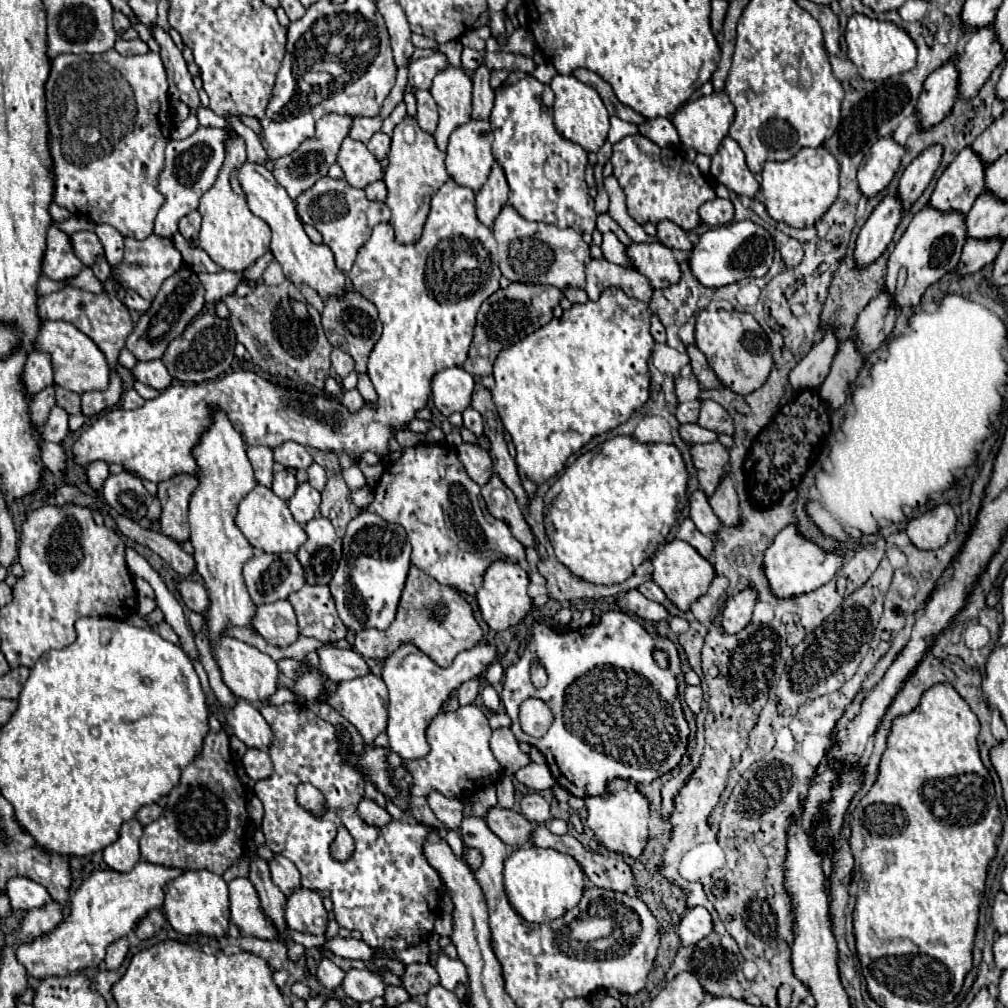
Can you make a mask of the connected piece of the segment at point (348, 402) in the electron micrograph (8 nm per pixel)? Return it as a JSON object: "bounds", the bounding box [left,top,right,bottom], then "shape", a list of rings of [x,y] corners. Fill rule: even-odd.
{"bounds":[340,389,364,411],"shape":[[[356,389],[344,391],[340,401],[342,401],[344,407],[348,407],[348,411],[360,411],[360,407],[364,407],[364,399],[362,399],[362,395]]]}

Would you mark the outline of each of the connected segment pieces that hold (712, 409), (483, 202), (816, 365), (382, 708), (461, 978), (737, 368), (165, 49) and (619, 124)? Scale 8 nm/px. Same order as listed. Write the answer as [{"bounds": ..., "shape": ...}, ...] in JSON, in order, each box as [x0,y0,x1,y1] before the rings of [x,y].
[{"bounds":[698,399,734,435],"shape":[[[704,399],[702,401],[698,425],[704,427],[704,429],[710,429],[714,433],[726,433],[726,435],[734,433],[730,415],[716,401],[712,401],[712,399]]]},{"bounds":[476,163,508,227],"shape":[[[494,163],[488,181],[476,193],[476,213],[478,219],[492,227],[494,219],[498,217],[500,209],[508,201],[508,183],[504,179],[504,171],[500,171],[500,163]]]},{"bounds":[788,329,836,399],"shape":[[[828,329],[822,337],[820,343],[816,343],[810,353],[790,371],[788,377],[788,397],[792,399],[792,395],[796,395],[796,391],[800,391],[800,387],[820,387],[820,383],[824,383],[828,371],[830,371],[830,363],[836,355],[836,335],[832,329]]]},{"bounds":[321,673,388,743],"shape":[[[374,673],[344,681],[338,685],[336,693],[327,694],[321,698],[321,702],[334,707],[340,715],[344,715],[364,737],[366,743],[372,743],[376,735],[380,735],[386,729],[386,709],[388,709],[388,689],[380,677]]]},{"bounds":[436,953,468,989],"shape":[[[438,953],[438,961],[436,961],[436,971],[440,977],[440,985],[446,989],[454,989],[456,985],[464,985],[468,981],[468,973],[464,963],[460,963],[460,959],[450,959],[446,953]]]},{"bounds":[696,311,772,395],"shape":[[[700,311],[696,315],[696,347],[706,355],[718,381],[738,395],[748,395],[760,389],[772,369],[768,337],[746,311]]]},{"bounds":[150,25,200,109],"shape":[[[152,25],[150,33],[160,45],[160,57],[164,61],[168,77],[170,101],[180,100],[182,103],[186,103],[190,109],[198,109],[200,107],[198,91],[196,91],[194,83],[192,83],[192,75],[190,75],[190,71],[186,67],[186,61],[184,61],[180,49],[174,45],[170,35],[162,27]]]},{"bounds":[607,116,639,145],"shape":[[[616,116],[610,117],[610,128],[608,131],[607,140],[613,145],[621,139],[629,135],[639,133],[638,126],[633,123],[622,121]]]}]

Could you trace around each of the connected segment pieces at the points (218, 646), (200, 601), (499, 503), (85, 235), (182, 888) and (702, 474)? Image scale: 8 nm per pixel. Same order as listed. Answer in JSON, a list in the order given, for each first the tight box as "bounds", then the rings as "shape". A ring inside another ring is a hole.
[{"bounds":[214,637,280,703],"shape":[[[220,637],[218,643],[214,643],[214,659],[216,665],[220,667],[222,681],[236,697],[246,699],[250,703],[258,703],[258,701],[266,701],[276,693],[276,677],[280,673],[278,665],[272,657],[258,651],[256,647],[232,637]]]},{"bounds":[176,579,210,613],"shape":[[[182,579],[176,583],[176,591],[182,599],[182,603],[190,609],[190,611],[196,611],[196,613],[202,613],[208,609],[210,605],[210,599],[208,599],[208,591],[202,583],[198,581],[190,581],[190,579]]]},{"bounds":[482,475,534,547],"shape":[[[496,475],[482,487],[482,497],[484,497],[486,507],[488,507],[492,517],[504,521],[510,527],[512,535],[522,545],[534,547],[534,539],[532,539],[532,533],[530,533],[530,527],[522,517],[522,511],[518,507],[518,501],[516,501],[514,493]]]},{"bounds":[70,231,104,267],"shape":[[[76,231],[70,235],[70,239],[72,239],[72,247],[76,251],[76,257],[88,267],[94,263],[94,259],[98,255],[104,253],[102,243],[98,241],[96,233],[92,233],[92,231]]]},{"bounds":[162,869,230,937],"shape":[[[208,869],[184,871],[180,877],[164,885],[162,913],[176,933],[182,935],[202,933],[210,937],[222,937],[228,931],[228,921],[230,921],[226,881]]]},{"bounds":[690,441,728,497],"shape":[[[718,441],[706,445],[692,445],[690,447],[692,463],[698,471],[700,489],[710,497],[718,487],[718,481],[726,473],[728,465],[728,451]]]}]

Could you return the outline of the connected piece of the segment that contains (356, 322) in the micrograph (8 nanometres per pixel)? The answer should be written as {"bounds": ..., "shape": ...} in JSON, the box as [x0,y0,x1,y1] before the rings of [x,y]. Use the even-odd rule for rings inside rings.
{"bounds":[322,291,382,373],"shape":[[[346,291],[342,297],[328,297],[322,311],[322,327],[326,331],[326,337],[332,347],[338,347],[352,355],[356,363],[356,373],[366,373],[368,355],[382,333],[382,323],[378,319],[378,309],[364,299],[358,291]]]}

